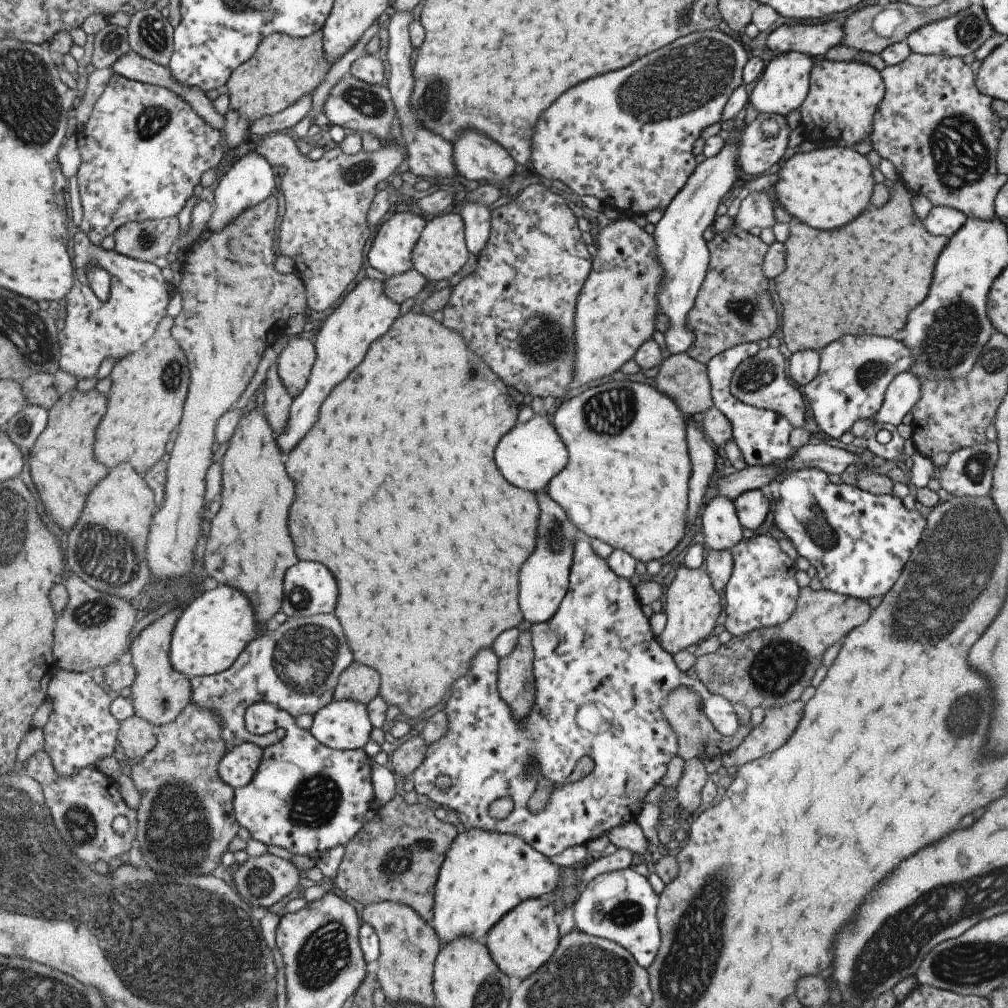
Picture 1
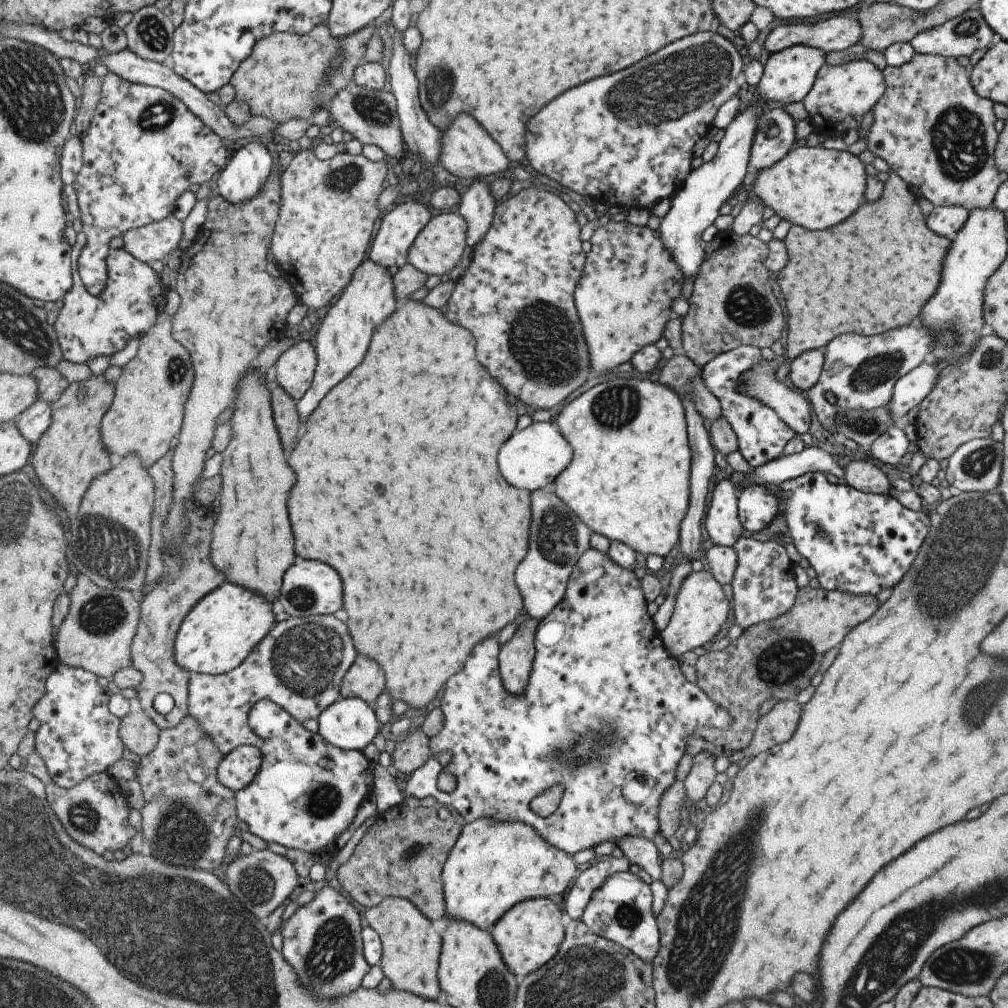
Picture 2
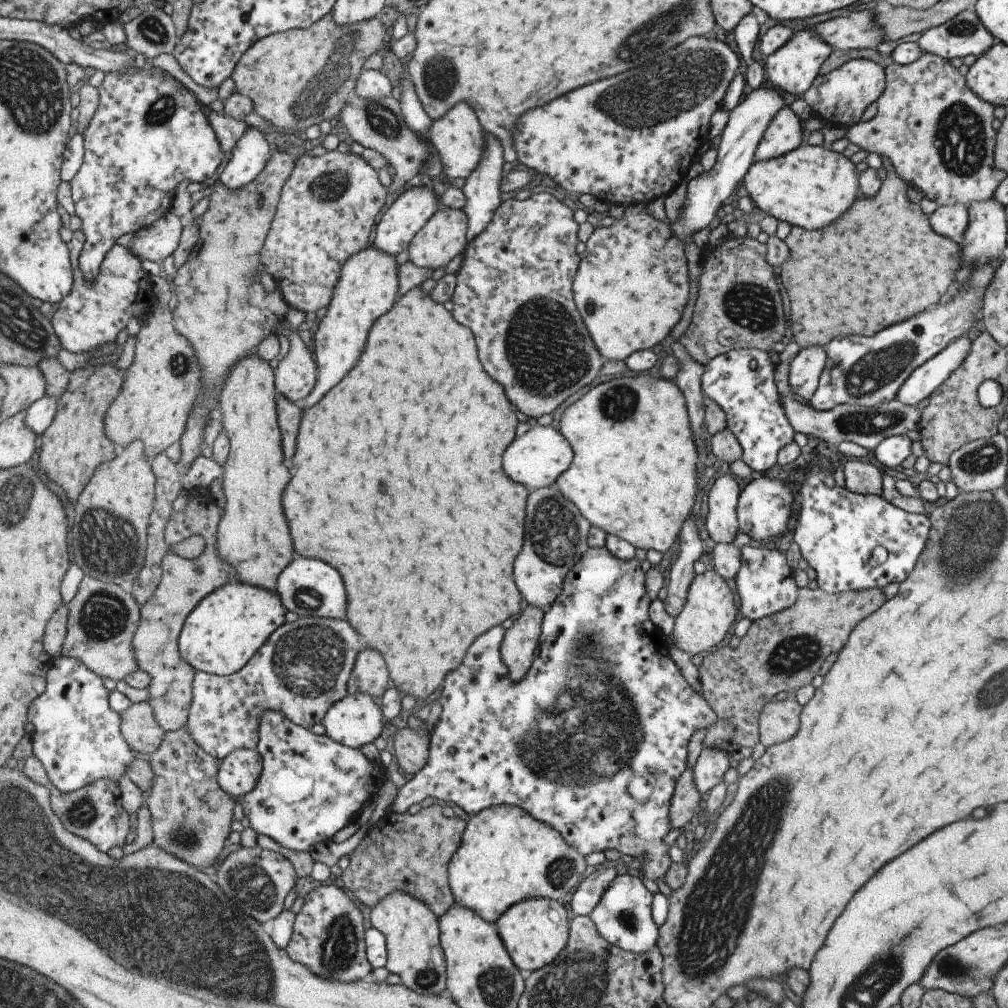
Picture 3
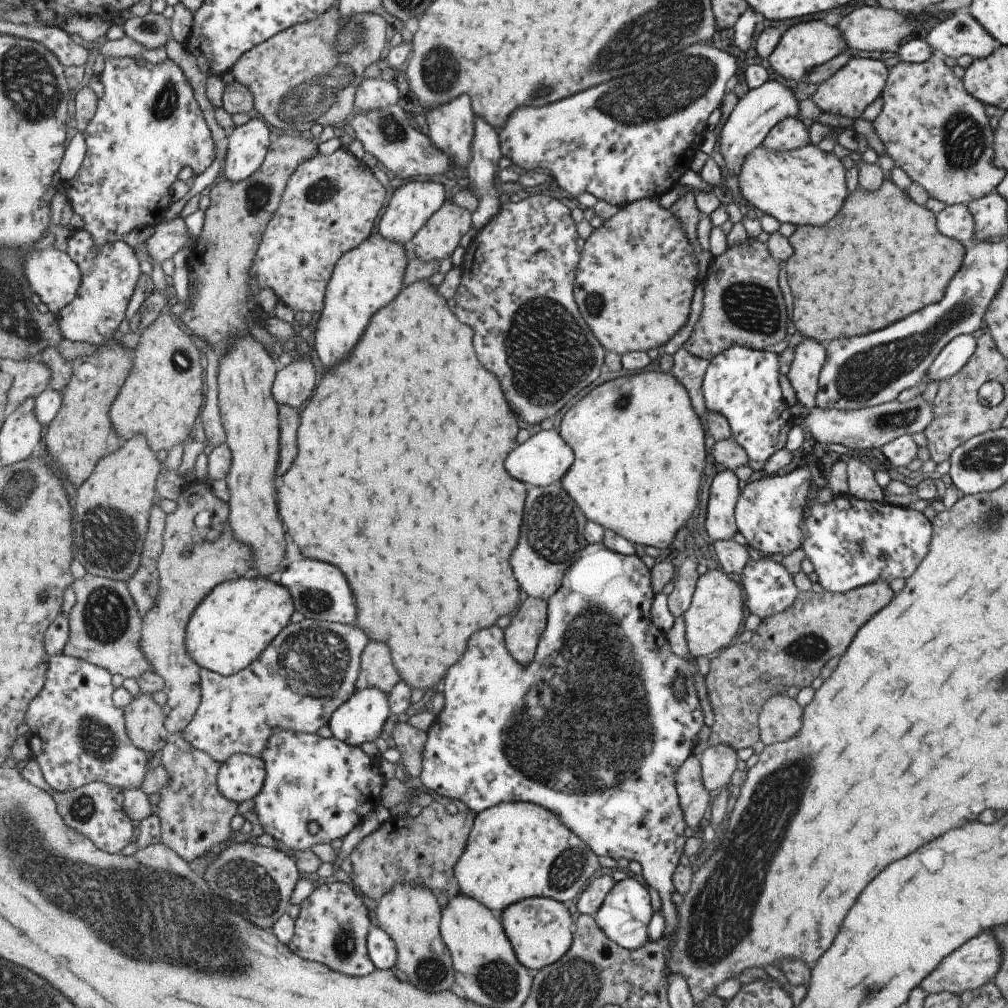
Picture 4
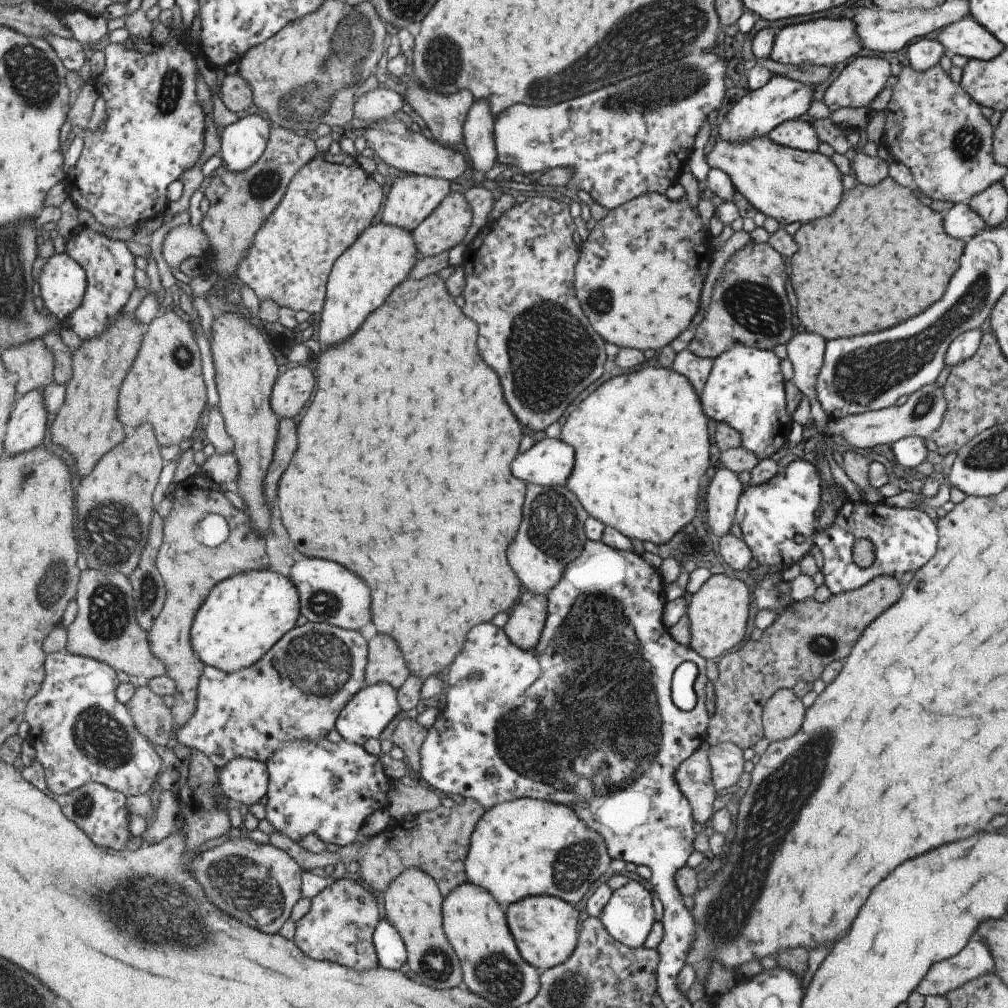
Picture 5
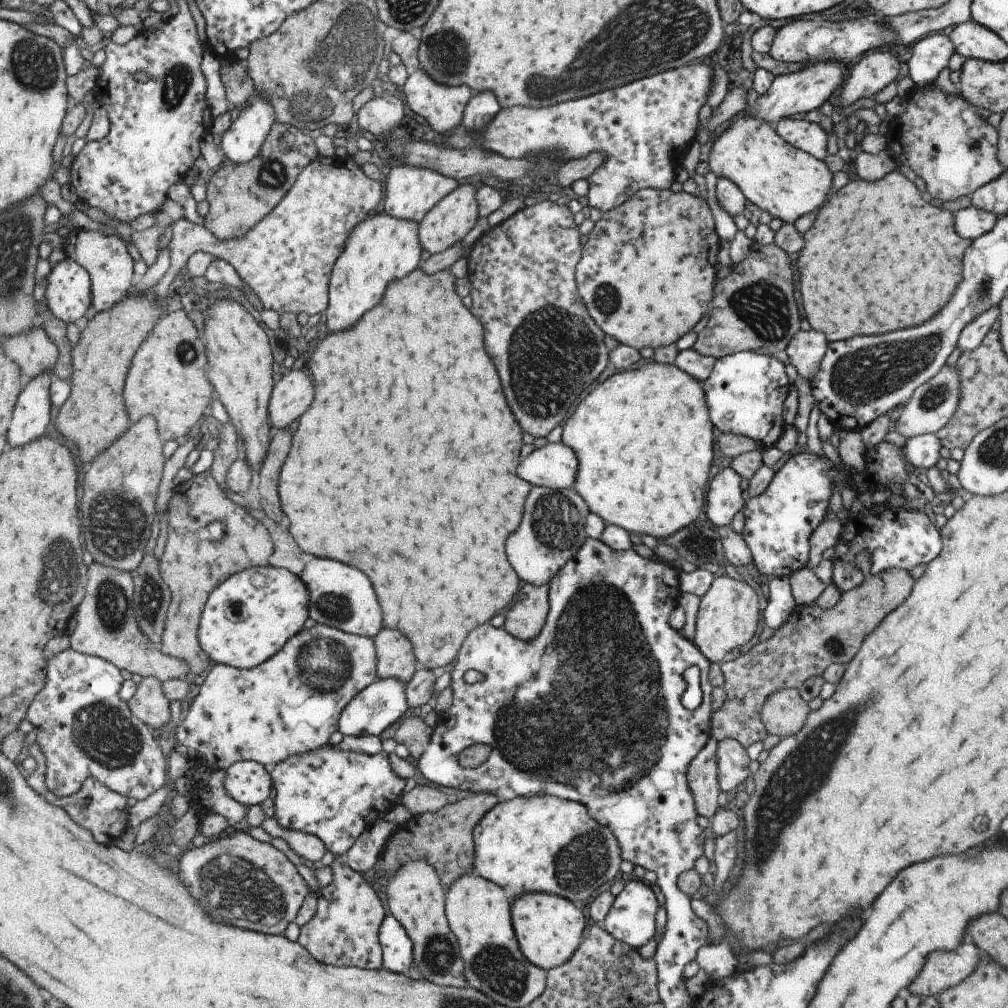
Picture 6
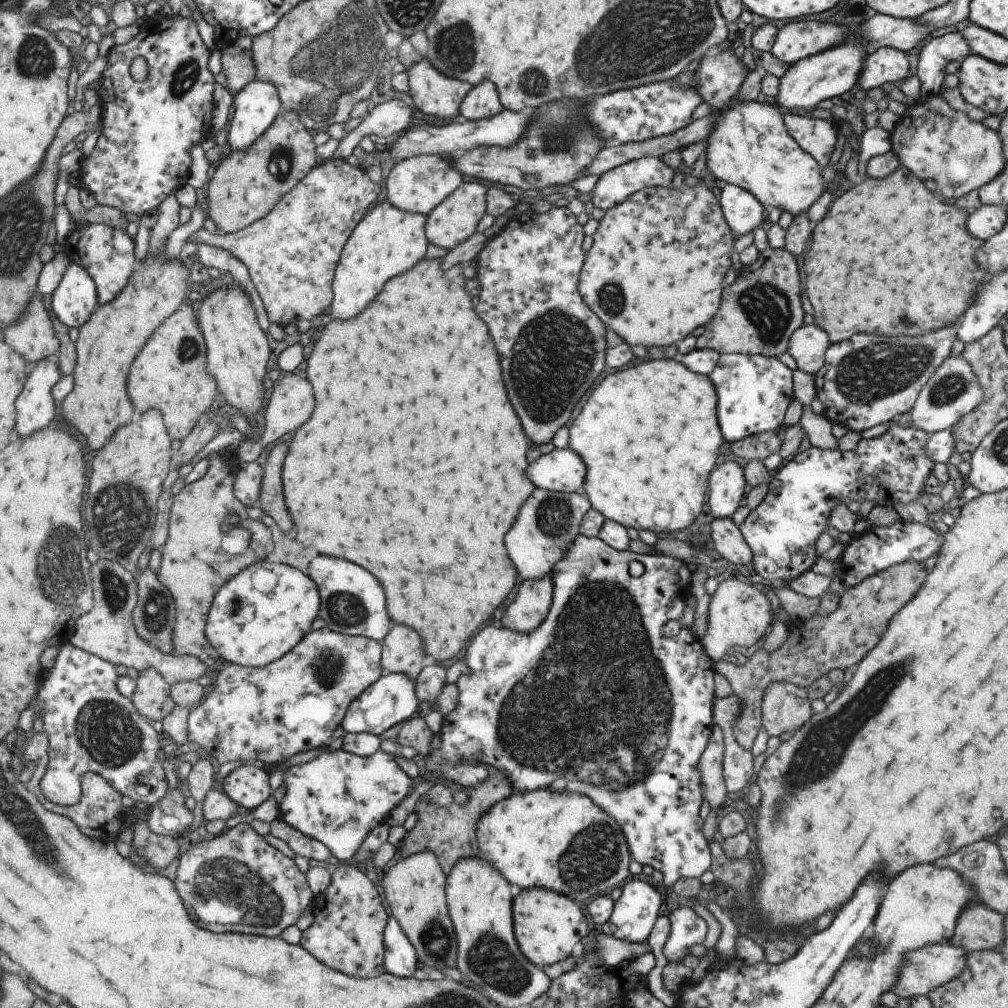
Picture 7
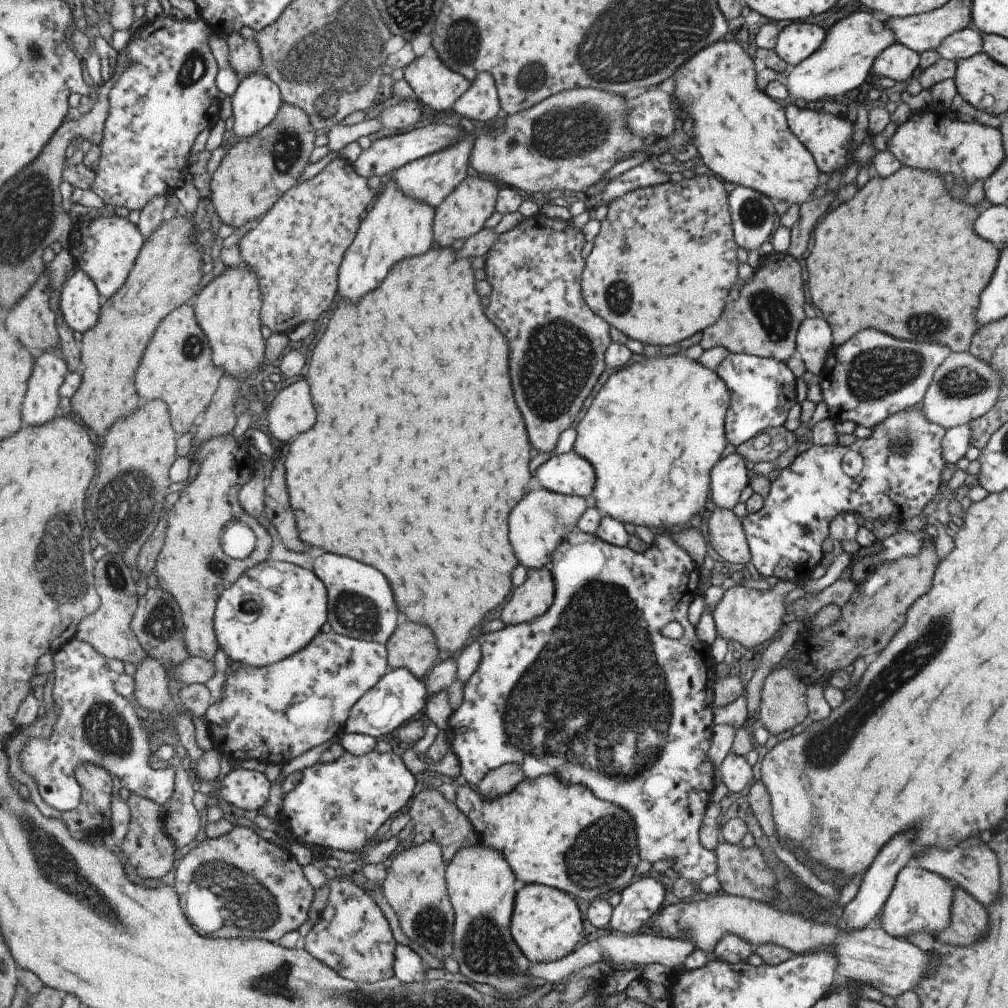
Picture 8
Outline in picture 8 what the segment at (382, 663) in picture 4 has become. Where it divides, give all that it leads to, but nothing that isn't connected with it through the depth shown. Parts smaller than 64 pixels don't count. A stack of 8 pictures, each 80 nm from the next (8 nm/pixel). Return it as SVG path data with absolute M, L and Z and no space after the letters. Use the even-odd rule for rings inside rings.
M409 620L401 622L401 628L389 636L385 648L388 649L389 668L405 668L418 679L427 675L439 654L433 632Z

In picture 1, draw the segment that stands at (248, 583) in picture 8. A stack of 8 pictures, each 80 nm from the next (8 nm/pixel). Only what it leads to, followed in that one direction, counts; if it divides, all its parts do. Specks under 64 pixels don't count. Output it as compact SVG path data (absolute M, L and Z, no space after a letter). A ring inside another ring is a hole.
M219 584L219 588L197 594L180 616L172 636L173 666L191 679L222 673L229 670L248 644L261 634L252 600L241 589Z

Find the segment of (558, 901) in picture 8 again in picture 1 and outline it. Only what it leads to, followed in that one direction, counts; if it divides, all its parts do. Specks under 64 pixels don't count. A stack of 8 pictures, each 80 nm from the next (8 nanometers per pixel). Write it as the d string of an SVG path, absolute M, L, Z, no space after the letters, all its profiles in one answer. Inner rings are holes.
M550 898L527 899L504 914L485 935L485 944L496 968L504 975L527 978L552 954L560 936L555 923L555 908Z

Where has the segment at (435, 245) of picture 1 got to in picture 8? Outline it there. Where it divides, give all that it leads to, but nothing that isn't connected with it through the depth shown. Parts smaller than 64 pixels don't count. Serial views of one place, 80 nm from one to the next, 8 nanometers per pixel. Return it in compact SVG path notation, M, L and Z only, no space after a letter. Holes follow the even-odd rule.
M465 176L463 182L457 186L443 201L435 208L432 221L433 240L440 247L451 247L455 240L469 239L482 229L485 220L493 214L493 204L497 200L497 185L480 176Z

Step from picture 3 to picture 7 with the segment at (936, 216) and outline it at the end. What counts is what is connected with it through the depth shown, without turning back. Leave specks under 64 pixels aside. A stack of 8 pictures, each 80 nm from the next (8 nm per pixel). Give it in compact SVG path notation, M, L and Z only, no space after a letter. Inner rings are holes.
M982 205L967 214L965 230L969 236L987 240L997 234L1005 224L1005 209L999 206Z

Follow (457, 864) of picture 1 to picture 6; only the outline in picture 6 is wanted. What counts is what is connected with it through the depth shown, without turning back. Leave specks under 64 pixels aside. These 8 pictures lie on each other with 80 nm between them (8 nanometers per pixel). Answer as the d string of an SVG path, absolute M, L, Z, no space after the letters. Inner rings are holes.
M551 795L513 798L495 804L475 824L472 831L473 873L501 888L509 902L531 892L561 896L569 902L582 905L591 899L593 892L603 884L619 878L621 852L615 836L607 826L599 826L589 818L587 808L579 802L559 800Z

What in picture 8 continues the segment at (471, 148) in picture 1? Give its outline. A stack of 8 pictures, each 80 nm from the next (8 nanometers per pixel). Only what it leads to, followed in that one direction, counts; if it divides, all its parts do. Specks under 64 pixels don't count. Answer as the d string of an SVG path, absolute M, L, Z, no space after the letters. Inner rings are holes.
M431 47L402 70L403 79L411 88L414 98L432 112L452 109L453 102L470 86L463 76L451 72Z

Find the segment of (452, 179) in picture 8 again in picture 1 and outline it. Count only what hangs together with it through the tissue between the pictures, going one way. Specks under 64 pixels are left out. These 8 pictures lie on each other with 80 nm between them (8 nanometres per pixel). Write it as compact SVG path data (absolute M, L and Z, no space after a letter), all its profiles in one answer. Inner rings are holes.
M408 211L394 212L380 224L367 257L367 264L391 276L411 270L411 249L424 226L425 220L421 215Z

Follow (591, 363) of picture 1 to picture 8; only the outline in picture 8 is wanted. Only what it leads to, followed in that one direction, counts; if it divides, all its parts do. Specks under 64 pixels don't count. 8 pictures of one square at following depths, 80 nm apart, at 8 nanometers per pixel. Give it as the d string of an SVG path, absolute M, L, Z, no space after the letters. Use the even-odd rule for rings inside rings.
M701 174L677 184L665 182L637 188L608 204L607 216L600 222L593 248L584 260L580 281L581 298L589 310L627 338L651 346L678 344L714 324L729 299L729 288L738 279L727 188L720 178Z

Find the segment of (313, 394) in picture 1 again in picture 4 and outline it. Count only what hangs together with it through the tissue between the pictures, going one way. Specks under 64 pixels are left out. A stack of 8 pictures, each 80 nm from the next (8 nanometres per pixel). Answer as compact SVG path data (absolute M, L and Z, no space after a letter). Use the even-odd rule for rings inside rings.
M379 231L340 258L328 284L324 310L315 334L314 347L324 372L325 368L333 368L355 348L373 315L393 300L401 288L401 276L404 276L408 264L403 245L387 240Z

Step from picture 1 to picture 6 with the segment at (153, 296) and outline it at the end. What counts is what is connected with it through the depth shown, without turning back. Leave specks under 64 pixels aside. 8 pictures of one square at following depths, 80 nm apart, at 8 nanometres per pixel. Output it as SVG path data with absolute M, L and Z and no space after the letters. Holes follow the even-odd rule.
M75 229L68 233L67 237L66 249L71 258L83 266L92 277L93 300L90 316L111 310L117 304L121 304L121 300L129 296L129 290L138 280L138 276L133 272L135 260L127 250L127 242L115 234L105 234L101 230Z

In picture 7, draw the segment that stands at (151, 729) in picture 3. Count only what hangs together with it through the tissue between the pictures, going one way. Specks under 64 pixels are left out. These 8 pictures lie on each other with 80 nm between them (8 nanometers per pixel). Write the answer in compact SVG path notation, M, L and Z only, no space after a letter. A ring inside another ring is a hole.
M147 668L147 670L140 672L136 682L137 690L131 700L141 716L158 726L177 706L176 701L172 698L172 686L161 676L161 672L155 668Z

